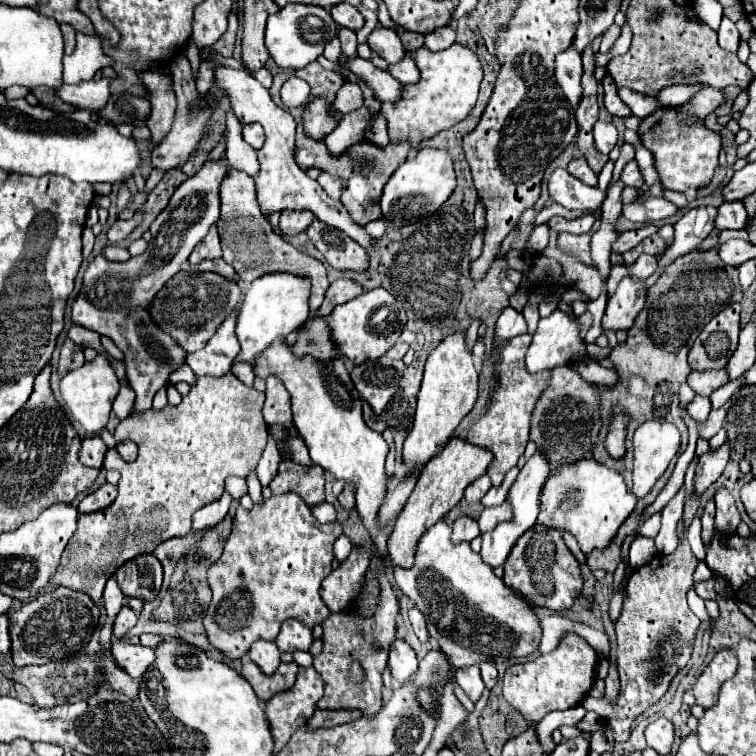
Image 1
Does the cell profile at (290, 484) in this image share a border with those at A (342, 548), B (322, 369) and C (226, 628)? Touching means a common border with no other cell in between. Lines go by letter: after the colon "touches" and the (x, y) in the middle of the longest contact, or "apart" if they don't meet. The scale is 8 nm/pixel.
A: apart
B: touches (320, 466)
C: touches (295, 493)

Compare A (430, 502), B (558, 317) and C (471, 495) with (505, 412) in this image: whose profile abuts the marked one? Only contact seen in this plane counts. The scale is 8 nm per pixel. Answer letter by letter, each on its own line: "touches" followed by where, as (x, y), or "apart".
A: touches (481, 447)
B: touches (525, 364)
C: touches (489, 479)

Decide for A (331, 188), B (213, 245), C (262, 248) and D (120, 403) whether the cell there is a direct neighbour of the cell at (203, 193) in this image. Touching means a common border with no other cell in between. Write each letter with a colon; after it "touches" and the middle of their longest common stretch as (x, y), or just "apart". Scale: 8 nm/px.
A: apart
B: touches (200, 241)
C: touches (219, 195)
D: touches (134, 399)

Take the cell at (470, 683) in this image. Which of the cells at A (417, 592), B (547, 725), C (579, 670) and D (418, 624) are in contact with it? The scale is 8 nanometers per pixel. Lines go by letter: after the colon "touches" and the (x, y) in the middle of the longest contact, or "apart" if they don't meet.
A: touches (466, 666)
B: apart
C: apart
D: apart

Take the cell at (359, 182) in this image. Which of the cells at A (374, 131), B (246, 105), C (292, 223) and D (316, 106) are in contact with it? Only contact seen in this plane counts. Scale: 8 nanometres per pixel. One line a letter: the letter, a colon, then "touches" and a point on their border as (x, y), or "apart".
A: touches (375, 143)
B: touches (349, 214)
C: apart
D: touches (304, 128)

